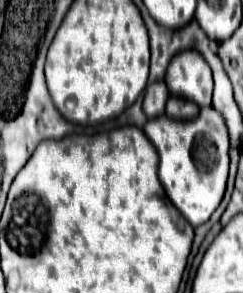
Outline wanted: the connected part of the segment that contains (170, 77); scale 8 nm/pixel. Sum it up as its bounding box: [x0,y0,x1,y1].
[165,50,211,108]

